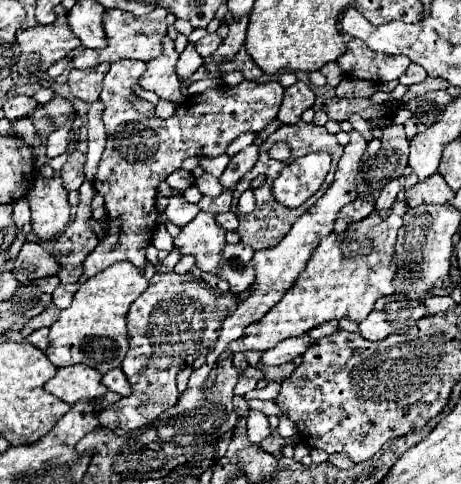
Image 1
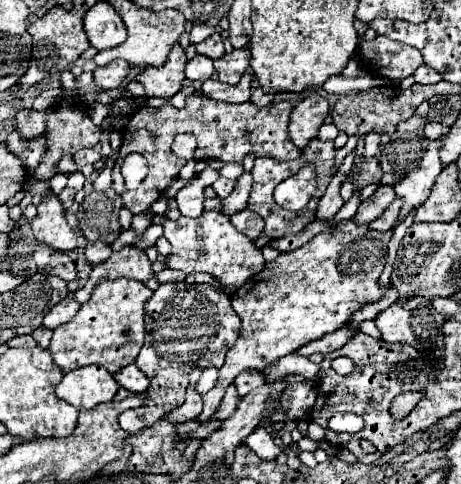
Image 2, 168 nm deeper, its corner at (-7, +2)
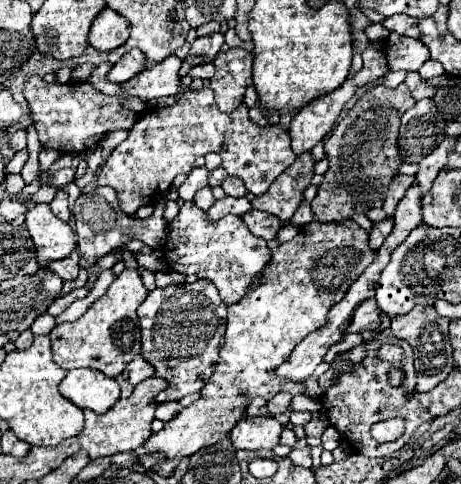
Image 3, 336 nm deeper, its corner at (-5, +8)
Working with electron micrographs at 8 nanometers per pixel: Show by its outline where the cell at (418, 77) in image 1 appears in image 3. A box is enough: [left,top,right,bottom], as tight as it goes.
[418,60,444,80]

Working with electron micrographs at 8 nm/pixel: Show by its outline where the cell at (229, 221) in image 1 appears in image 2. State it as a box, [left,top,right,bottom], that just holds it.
[230,210,264,240]

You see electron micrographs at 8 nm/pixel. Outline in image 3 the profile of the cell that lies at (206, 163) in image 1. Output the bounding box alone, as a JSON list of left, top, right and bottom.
[178,166,208,202]

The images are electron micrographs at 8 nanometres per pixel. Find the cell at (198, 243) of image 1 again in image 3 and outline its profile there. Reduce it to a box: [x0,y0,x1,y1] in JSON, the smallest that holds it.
[164,202,270,304]

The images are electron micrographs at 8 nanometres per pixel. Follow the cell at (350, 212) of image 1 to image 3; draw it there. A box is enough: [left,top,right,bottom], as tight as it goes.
[382,174,414,216]

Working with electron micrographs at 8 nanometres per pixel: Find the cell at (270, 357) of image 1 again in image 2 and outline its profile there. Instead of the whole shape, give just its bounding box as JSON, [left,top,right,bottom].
[296,326,356,356]

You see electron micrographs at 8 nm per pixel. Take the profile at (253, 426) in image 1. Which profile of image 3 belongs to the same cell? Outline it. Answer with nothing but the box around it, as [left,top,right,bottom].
[230,416,282,450]

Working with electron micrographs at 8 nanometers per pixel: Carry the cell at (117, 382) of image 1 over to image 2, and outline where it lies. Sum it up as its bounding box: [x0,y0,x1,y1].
[114,364,148,392]

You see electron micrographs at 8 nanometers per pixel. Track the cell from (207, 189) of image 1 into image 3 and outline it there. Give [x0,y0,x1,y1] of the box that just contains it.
[222,176,248,196]

